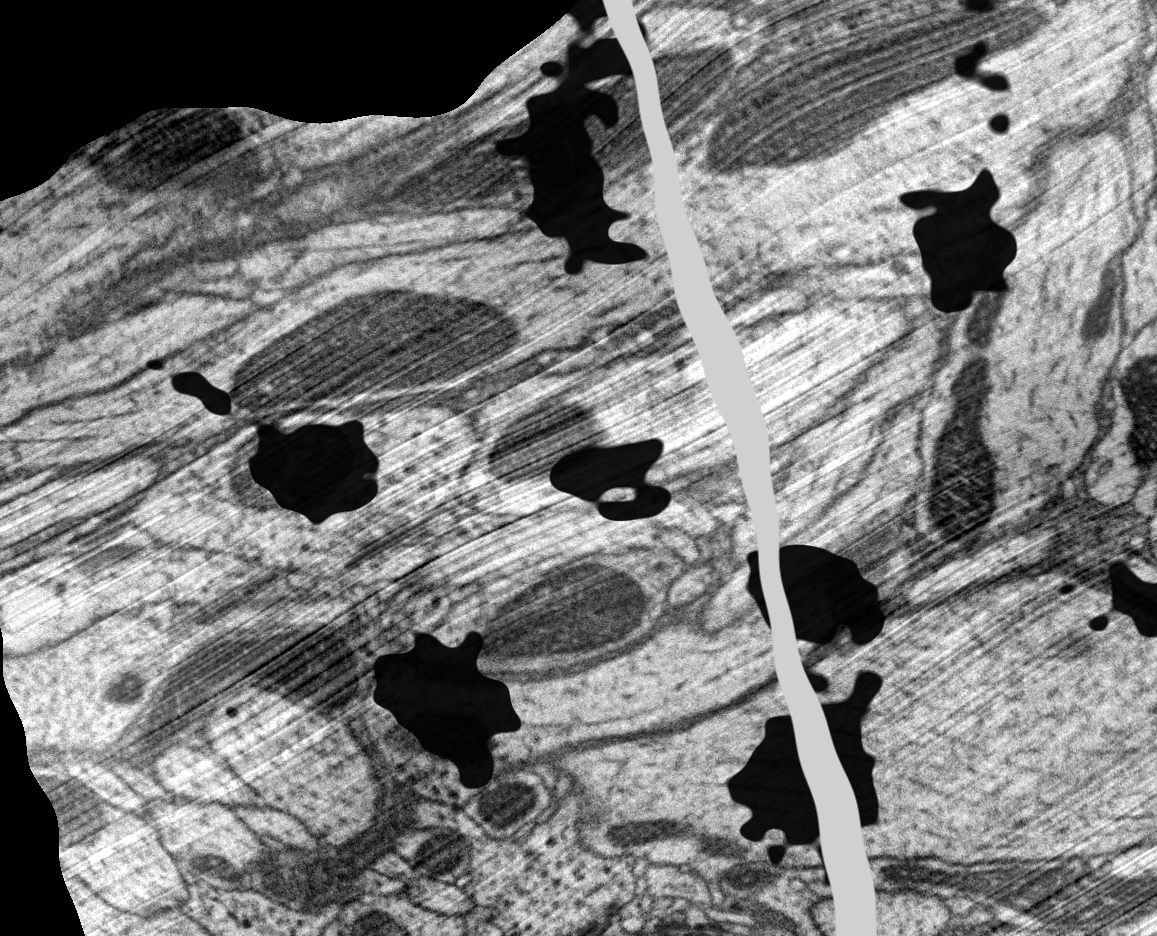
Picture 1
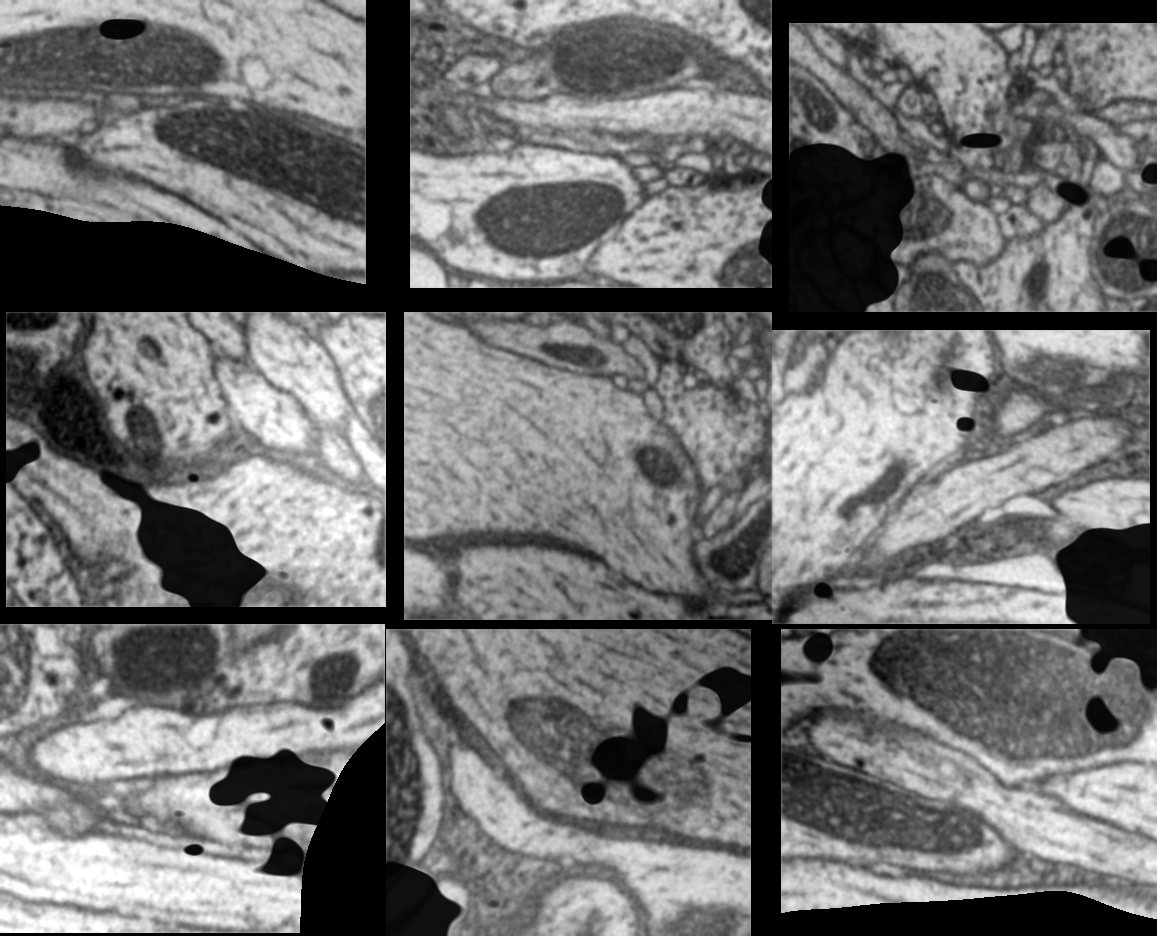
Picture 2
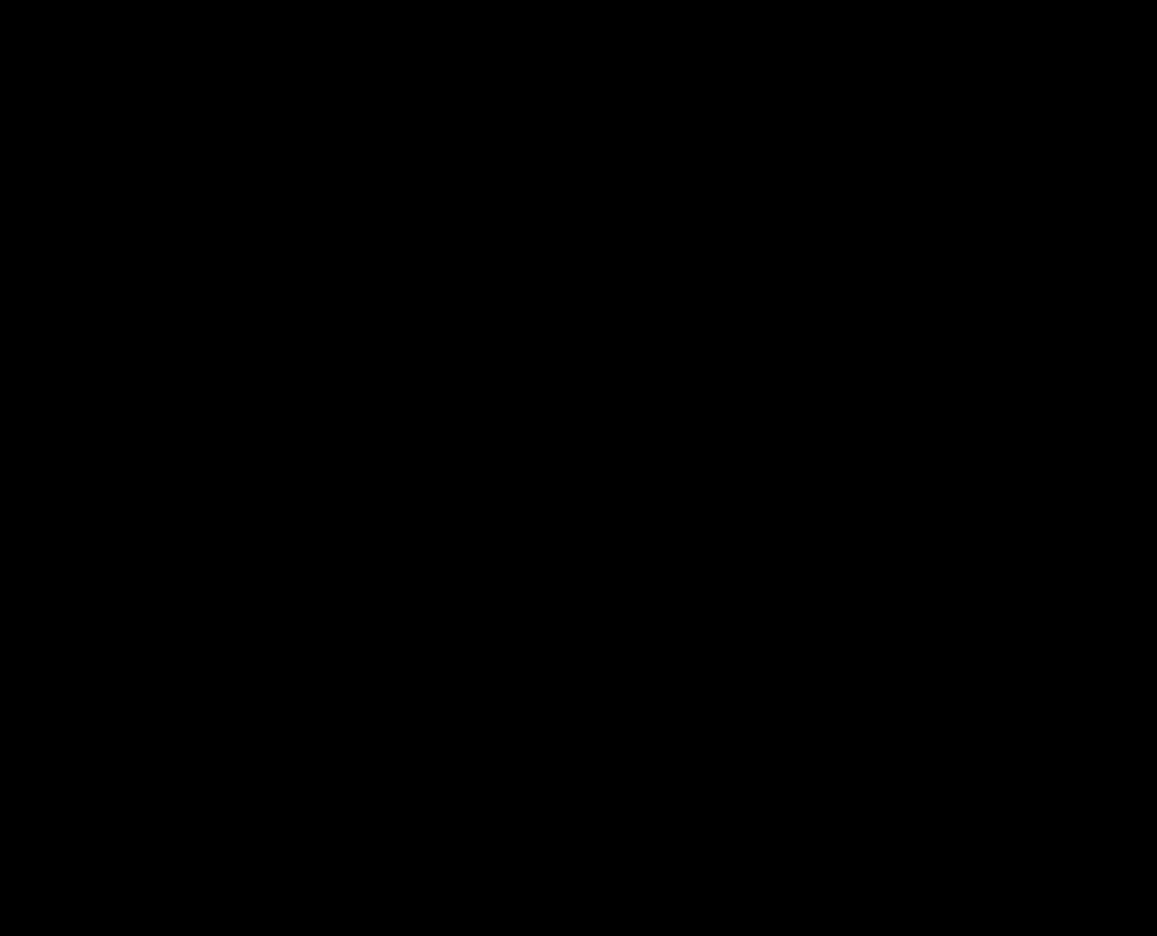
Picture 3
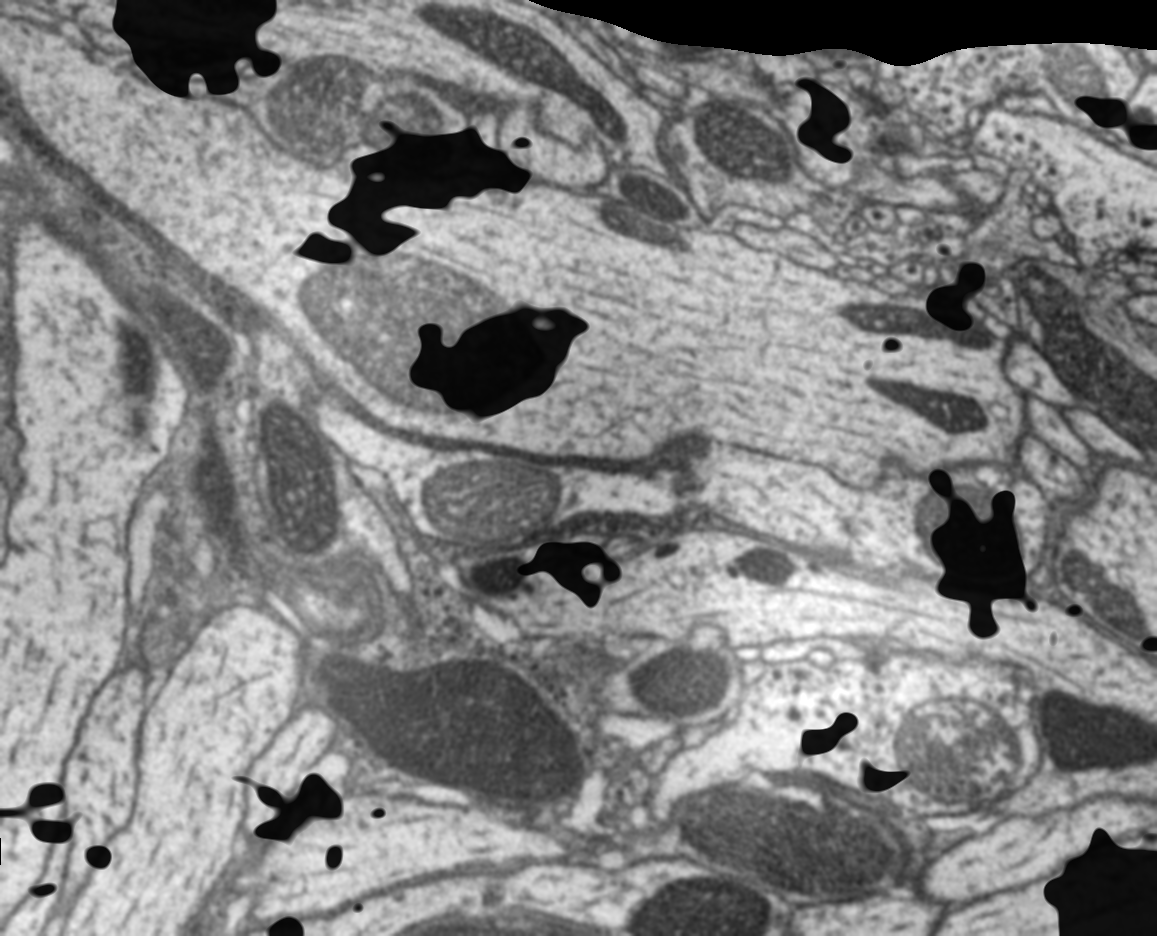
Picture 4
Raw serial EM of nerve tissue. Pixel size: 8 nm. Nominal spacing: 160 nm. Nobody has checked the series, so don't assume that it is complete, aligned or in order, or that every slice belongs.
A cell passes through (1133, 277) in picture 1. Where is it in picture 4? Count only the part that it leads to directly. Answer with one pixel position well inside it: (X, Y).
(102, 781)

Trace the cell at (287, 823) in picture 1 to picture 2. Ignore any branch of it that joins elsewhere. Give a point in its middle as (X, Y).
(214, 323)

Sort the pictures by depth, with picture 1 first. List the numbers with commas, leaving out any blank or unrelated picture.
1, 2, 4

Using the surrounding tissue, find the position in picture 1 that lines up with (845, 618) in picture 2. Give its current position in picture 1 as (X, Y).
(952, 179)

